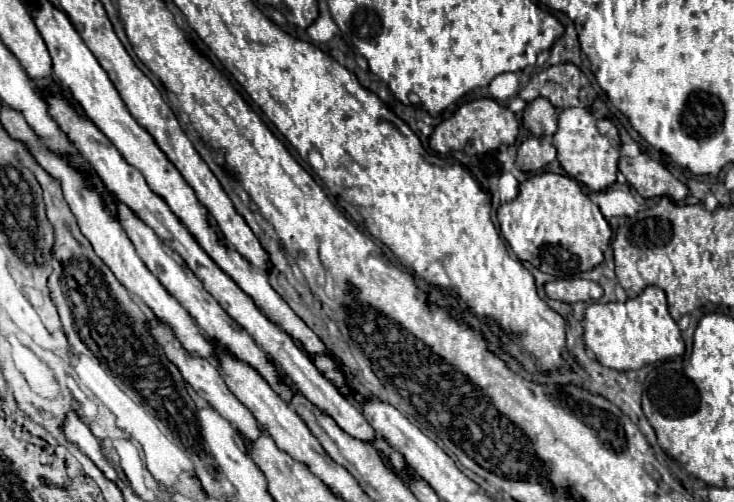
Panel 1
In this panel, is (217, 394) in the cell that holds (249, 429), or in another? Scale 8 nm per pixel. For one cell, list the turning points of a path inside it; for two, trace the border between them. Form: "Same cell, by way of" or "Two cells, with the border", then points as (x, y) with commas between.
Same cell, by way of (230, 412)

